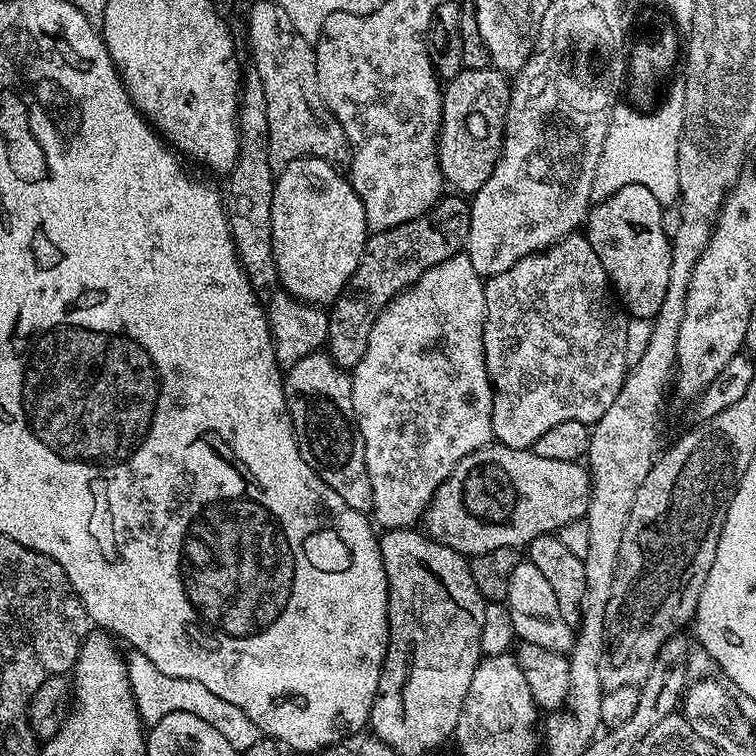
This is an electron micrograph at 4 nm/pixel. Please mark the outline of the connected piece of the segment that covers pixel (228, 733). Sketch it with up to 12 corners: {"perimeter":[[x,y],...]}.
{"perimeter":[[129,651],[128,677],[145,725],[198,714],[238,754],[262,738],[238,706],[190,678],[162,674]]}

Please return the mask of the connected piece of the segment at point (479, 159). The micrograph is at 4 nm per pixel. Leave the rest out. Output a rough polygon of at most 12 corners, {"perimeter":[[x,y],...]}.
{"perimeter":[[464,68],[443,85],[440,173],[474,194],[500,157],[510,80]]}

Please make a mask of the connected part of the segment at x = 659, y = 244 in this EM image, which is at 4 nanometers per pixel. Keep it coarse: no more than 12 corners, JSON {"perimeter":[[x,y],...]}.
{"perimeter":[[631,184],[586,235],[617,301],[655,320],[670,286],[664,208]]}

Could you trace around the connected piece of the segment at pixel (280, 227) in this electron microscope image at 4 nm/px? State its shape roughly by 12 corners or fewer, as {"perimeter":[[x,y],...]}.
{"perimeter":[[317,156],[277,175],[279,287],[331,305],[370,235],[347,175]]}

